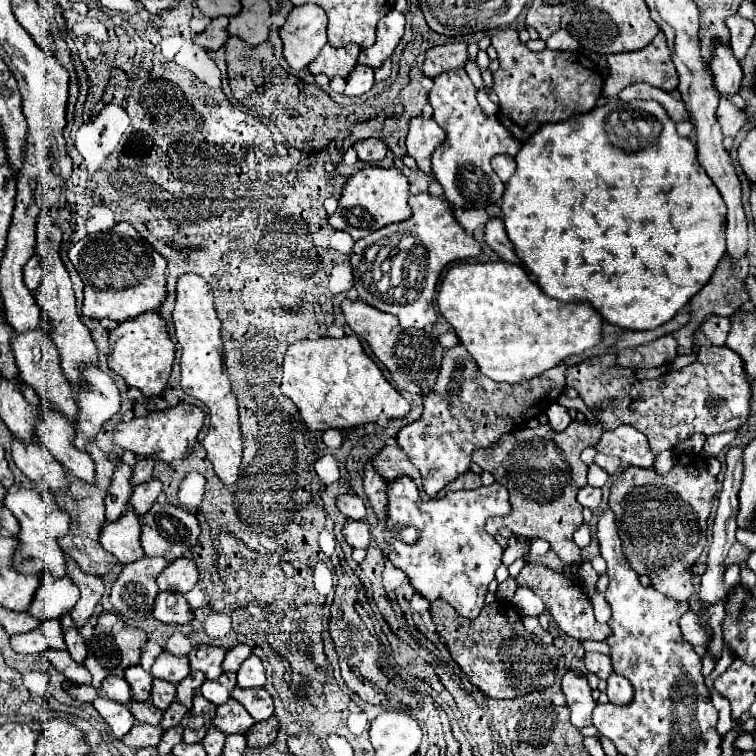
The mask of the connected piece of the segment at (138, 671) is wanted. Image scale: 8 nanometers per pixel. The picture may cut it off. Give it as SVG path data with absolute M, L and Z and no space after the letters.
M130 666L126 670L126 682L132 686L132 698L134 700L150 700L150 690L152 690L152 676L140 666Z

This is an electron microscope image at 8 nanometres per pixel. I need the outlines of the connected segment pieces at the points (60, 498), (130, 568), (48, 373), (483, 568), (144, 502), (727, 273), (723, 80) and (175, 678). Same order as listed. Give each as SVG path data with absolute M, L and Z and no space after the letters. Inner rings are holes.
M96 440L88 442L88 454L96 464L96 474L94 474L94 484L86 484L74 476L66 476L68 478L68 488L62 490L62 494L56 494L54 500L60 508L64 508L70 514L70 530L60 536L60 548L72 558L76 560L76 564L88 572L88 574L96 574L96 576L104 576L108 574L116 564L116 556L112 556L110 552L106 552L102 548L102 544L98 542L100 536L100 526L104 524L104 496L108 492L108 484L110 484L110 476L112 476L112 468L114 464L108 460L108 456L98 448Z
M140 558L136 562L122 564L122 572L116 578L110 602L114 612L124 620L150 618L152 602L158 596L156 578L168 562L164 558Z
M38 326L34 330L16 334L12 340L12 350L16 356L16 366L20 370L20 378L26 384L30 384L40 398L46 398L52 402L54 408L60 408L60 412L64 412L70 422L76 420L76 402L72 400L72 386L68 384L68 378L62 372L58 348L52 342L52 338L48 336L48 332L42 326Z
M402 476L388 484L388 506L386 506L386 528L384 536L390 546L388 560L400 568L408 578L412 588L424 596L428 602L432 600L446 600L450 606L456 608L456 612L468 620L474 620L482 606L484 606L484 596L488 592L488 584L494 580L494 570L502 564L502 546L494 540L484 530L484 522L490 516L506 516L510 512L508 504L508 490L502 484L492 484L492 486L480 486L476 490L460 490L460 492L448 492L444 498L434 500L434 498L422 498L420 490L416 490L416 484L412 478ZM412 526L418 530L418 540L414 544L406 544L400 540L400 530Z
M152 478L144 484L138 484L132 488L132 496L130 496L130 506L134 508L136 514L146 514L150 510L150 506L156 502L158 494L162 492L162 482L158 478Z
M728 254L724 256L724 260L720 260L720 264L718 264L718 268L716 268L716 272L712 274L712 278L708 280L708 284L692 298L692 302L690 302L690 312L692 312L692 320L684 326L684 328L680 328L680 332L674 332L672 336L676 338L676 342L680 344L678 346L678 354L690 354L692 352L692 332L696 330L696 328L700 328L700 324L704 322L704 318L708 318L710 314L716 314L716 316L730 316L736 308L740 308L742 304L746 304L748 302L748 294L746 294L746 284L745 279L748 276L748 266L750 266L750 262L748 262L748 256L742 256L742 260L740 258L736 258L736 260L732 260Z
M722 44L714 46L716 56L712 58L712 74L714 74L714 86L720 92L720 96L726 94L738 94L742 84L742 68L738 60L734 58L730 48L724 48Z
M162 652L154 666L152 666L152 676L160 678L160 680L168 680L172 684L178 684L180 680L184 680L190 674L190 666L188 666L188 658L186 656L174 656L170 652Z

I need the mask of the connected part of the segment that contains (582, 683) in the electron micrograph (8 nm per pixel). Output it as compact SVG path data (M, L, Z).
M568 670L562 678L562 692L566 696L568 708L572 712L572 726L584 728L592 724L592 710L596 708L596 702L592 700L592 690L588 686L586 674L580 670Z

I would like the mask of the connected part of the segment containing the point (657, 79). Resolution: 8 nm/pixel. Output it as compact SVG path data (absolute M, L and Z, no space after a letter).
M658 32L656 38L644 50L608 54L606 60L608 60L608 66L610 66L610 76L608 76L606 84L604 84L604 94L606 96L618 96L622 88L626 88L628 84L636 84L636 82L646 82L646 84L662 88L666 92L678 88L678 74L676 74L676 68L672 64L670 50L666 46L664 32Z

